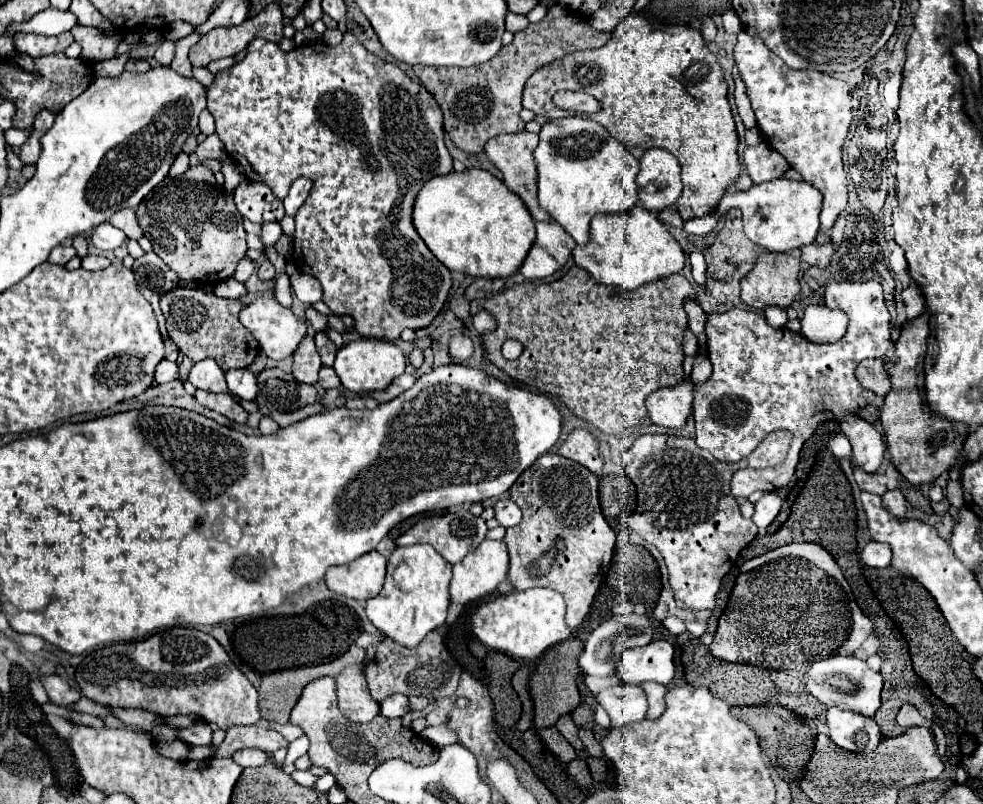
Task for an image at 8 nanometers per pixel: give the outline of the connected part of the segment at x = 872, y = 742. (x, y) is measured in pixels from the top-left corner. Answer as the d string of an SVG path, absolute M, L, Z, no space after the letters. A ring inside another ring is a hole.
M830 707L826 713L826 725L830 729L830 739L848 751L868 753L880 741L880 727L872 717L864 717L852 711Z

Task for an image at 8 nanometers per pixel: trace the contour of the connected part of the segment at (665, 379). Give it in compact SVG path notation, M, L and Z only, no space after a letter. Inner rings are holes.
M572 267L552 283L518 283L492 295L484 307L496 317L498 327L492 333L484 333L482 339L488 359L506 375L540 393L560 397L574 415L586 419L600 431L622 435L646 417L646 399L650 393L684 381L682 335L688 327L682 305L684 297L696 297L696 291L680 273L626 291L596 283L584 269ZM506 339L516 339L524 345L524 353L516 361L506 361L500 351Z

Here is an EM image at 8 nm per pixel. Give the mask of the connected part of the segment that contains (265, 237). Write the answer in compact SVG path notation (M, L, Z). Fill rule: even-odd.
M270 221L270 223L264 223L264 225L262 225L262 243L264 243L264 245L274 245L274 243L280 239L280 235L282 235L280 223Z

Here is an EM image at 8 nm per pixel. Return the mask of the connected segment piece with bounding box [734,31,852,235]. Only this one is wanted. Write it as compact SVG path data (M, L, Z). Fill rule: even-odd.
M746 31L738 35L734 61L764 139L802 175L804 181L822 191L824 207L820 215L820 231L828 235L848 201L842 143L852 121L850 87L844 81L818 71L790 69L758 37L748 35Z

